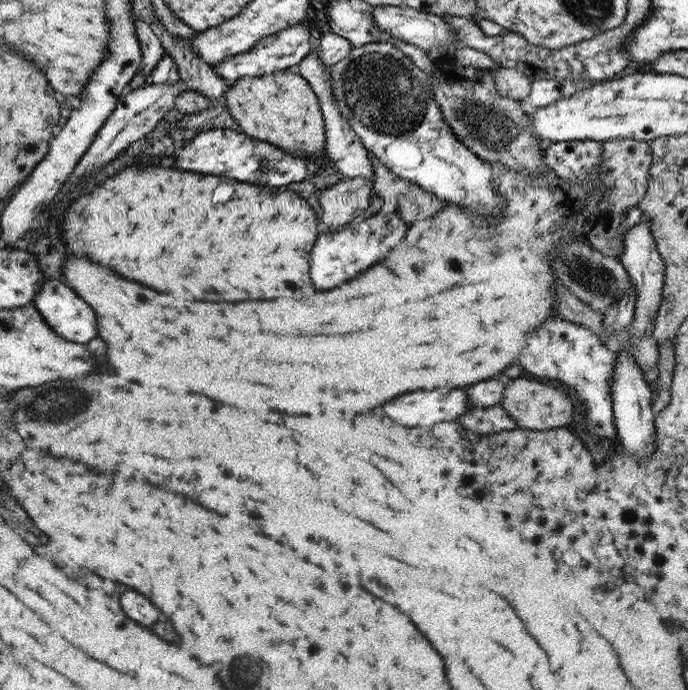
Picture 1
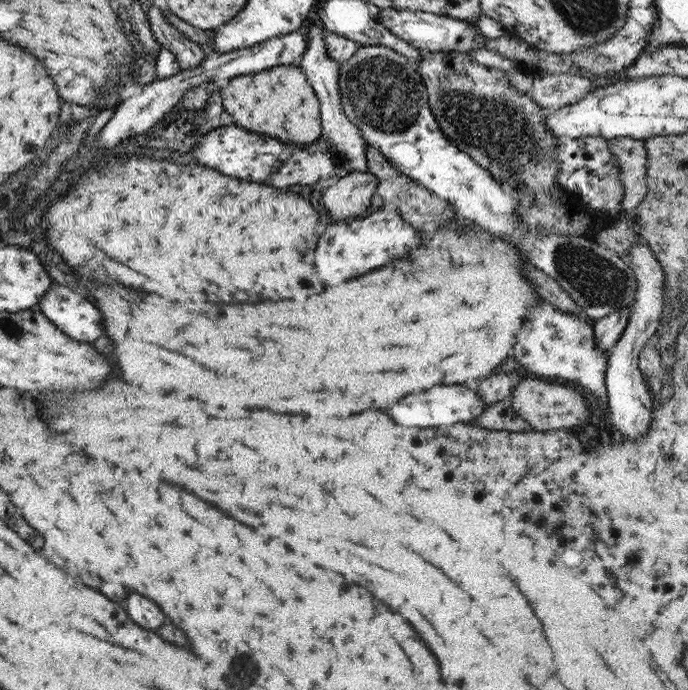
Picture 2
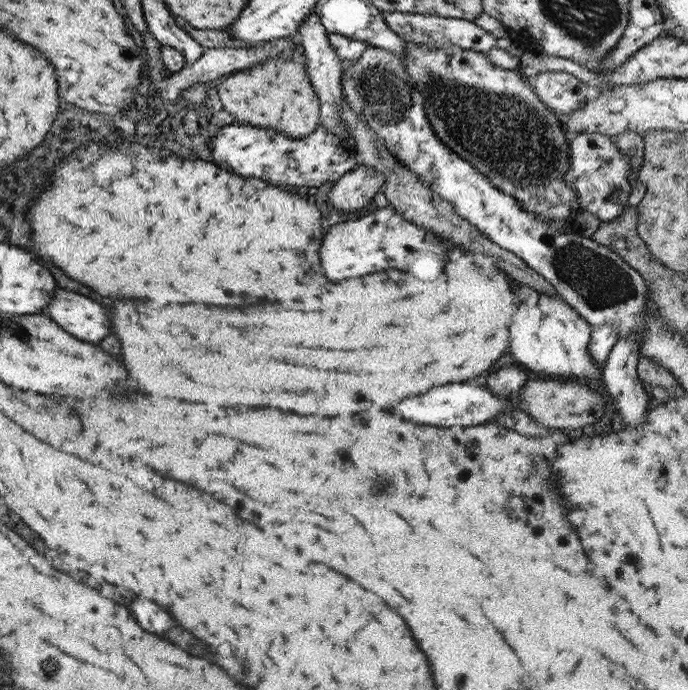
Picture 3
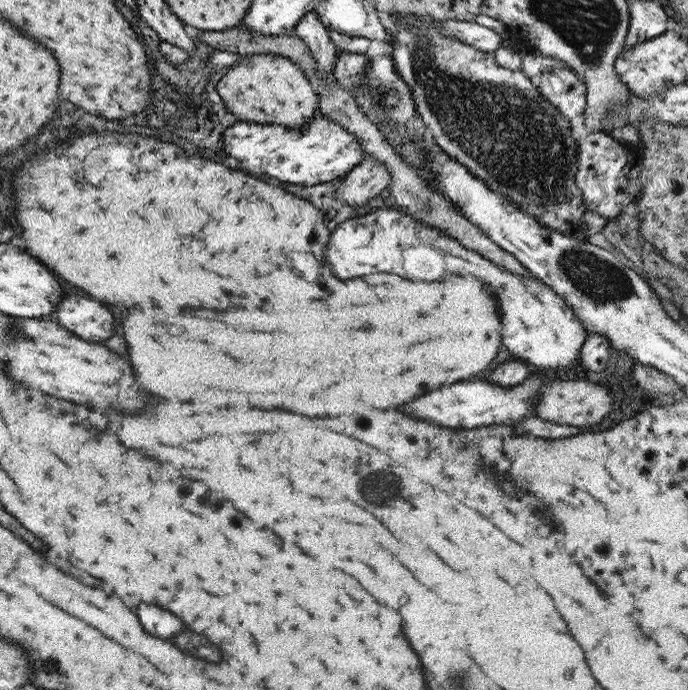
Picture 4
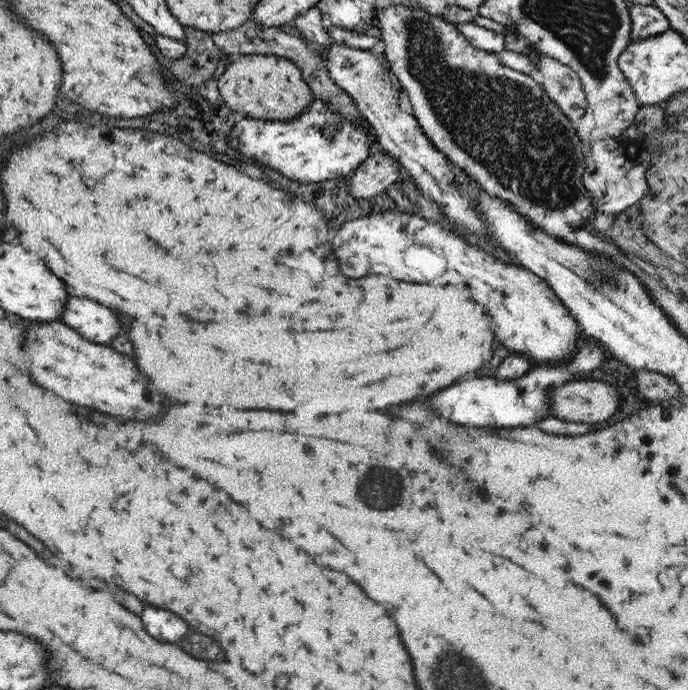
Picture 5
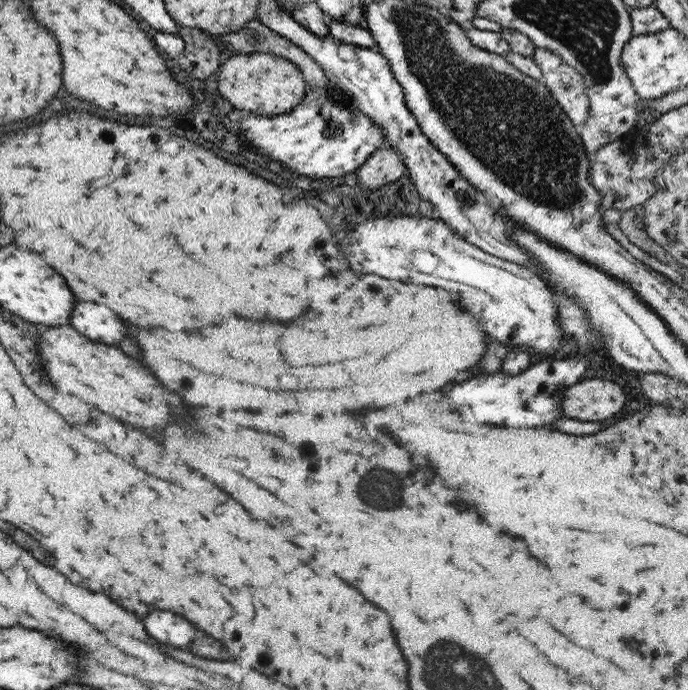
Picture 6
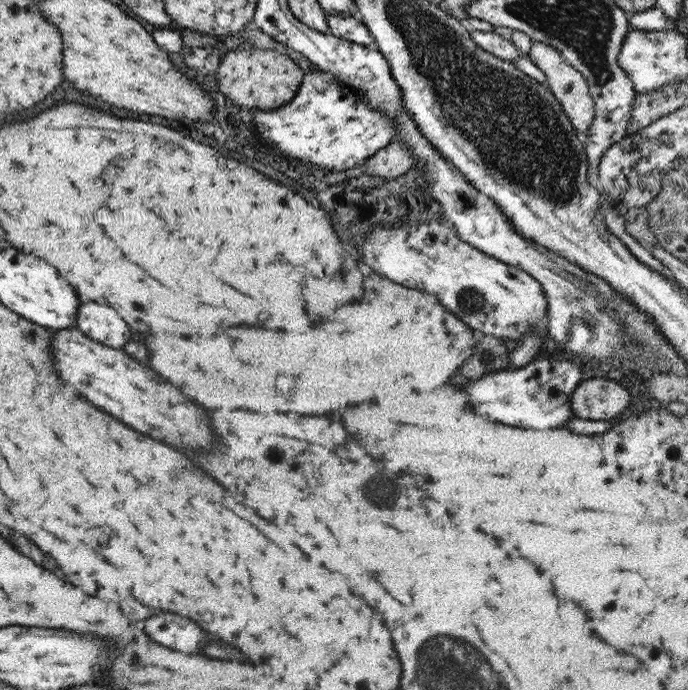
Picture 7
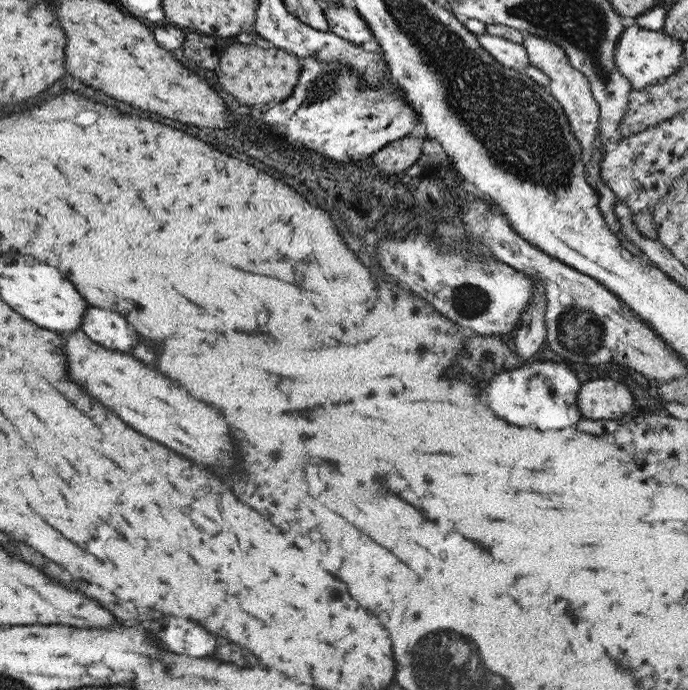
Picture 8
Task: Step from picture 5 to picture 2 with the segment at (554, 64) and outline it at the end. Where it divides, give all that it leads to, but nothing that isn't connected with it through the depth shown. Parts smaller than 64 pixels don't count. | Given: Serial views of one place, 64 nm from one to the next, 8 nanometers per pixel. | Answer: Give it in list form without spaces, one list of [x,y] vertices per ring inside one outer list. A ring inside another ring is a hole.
[[[543,74],[532,79],[531,100],[541,109],[554,109],[579,101],[591,90],[587,77]]]

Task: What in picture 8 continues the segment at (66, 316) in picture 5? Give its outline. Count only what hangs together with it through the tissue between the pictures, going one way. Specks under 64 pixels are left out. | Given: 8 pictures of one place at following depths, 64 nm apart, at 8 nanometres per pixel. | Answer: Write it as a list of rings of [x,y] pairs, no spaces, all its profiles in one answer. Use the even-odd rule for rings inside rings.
[[[89,306],[83,312],[81,326],[83,334],[95,344],[111,350],[129,350],[137,342],[137,334],[129,324],[111,310]]]

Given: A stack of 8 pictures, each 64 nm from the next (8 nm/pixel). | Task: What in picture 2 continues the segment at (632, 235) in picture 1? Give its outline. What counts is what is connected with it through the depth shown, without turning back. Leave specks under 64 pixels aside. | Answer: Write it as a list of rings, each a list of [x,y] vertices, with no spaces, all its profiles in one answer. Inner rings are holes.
[[[641,236],[623,258],[631,274],[637,280],[637,293],[634,294],[629,318],[621,336],[607,351],[607,368],[605,368],[605,391],[607,396],[610,423],[623,438],[635,442],[650,430],[651,416],[655,405],[652,404],[650,389],[638,369],[638,354],[643,345],[652,342],[659,326],[658,318],[662,314],[662,293],[664,272],[659,261],[652,255],[651,247]]]

